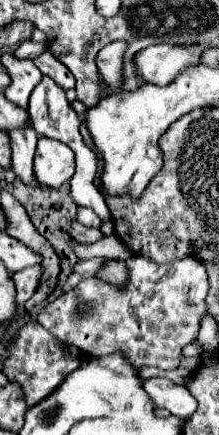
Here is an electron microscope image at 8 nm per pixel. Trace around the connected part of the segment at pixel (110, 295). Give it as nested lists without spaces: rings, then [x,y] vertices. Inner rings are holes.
[[[130,256],[126,266],[128,280],[122,288],[98,278],[86,278],[76,288],[44,306],[38,312],[38,322],[64,344],[78,348],[86,356],[122,350],[132,366],[174,370],[180,362],[182,348],[194,342],[198,334],[202,264],[188,258],[158,266],[148,258]],[[80,302],[92,302],[94,310],[88,318],[74,320],[74,308]]]

